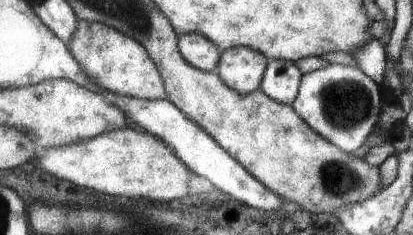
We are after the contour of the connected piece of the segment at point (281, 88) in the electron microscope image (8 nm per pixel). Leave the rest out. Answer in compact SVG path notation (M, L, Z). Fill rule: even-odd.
M272 59L263 75L260 90L270 99L292 105L299 94L303 72L294 62L283 59Z

